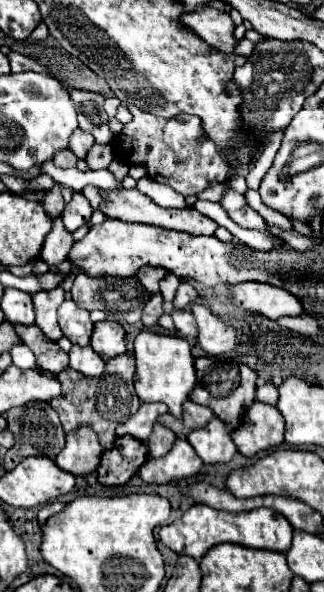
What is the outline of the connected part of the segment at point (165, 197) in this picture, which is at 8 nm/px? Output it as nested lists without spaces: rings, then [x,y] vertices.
[[[143,177],[137,181],[137,189],[141,193],[145,193],[147,197],[151,197],[157,205],[163,207],[179,207],[179,209],[193,209],[193,205],[185,203],[185,197],[177,191],[173,191],[171,187],[163,185],[163,183],[155,183],[149,177]]]

